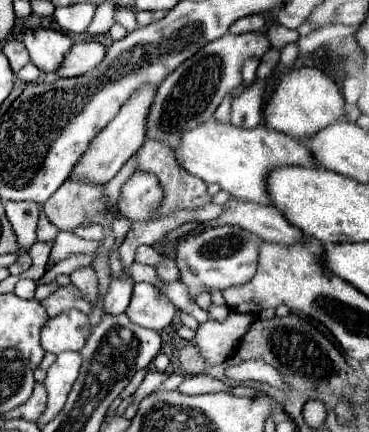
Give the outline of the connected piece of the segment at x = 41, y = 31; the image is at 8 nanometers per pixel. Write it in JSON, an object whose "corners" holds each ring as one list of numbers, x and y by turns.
{"corners":[[34,28,24,32,22,42,30,54,30,60,42,72,56,72,56,68,60,68,60,62,64,60,64,54,74,44,68,34,48,28]]}

